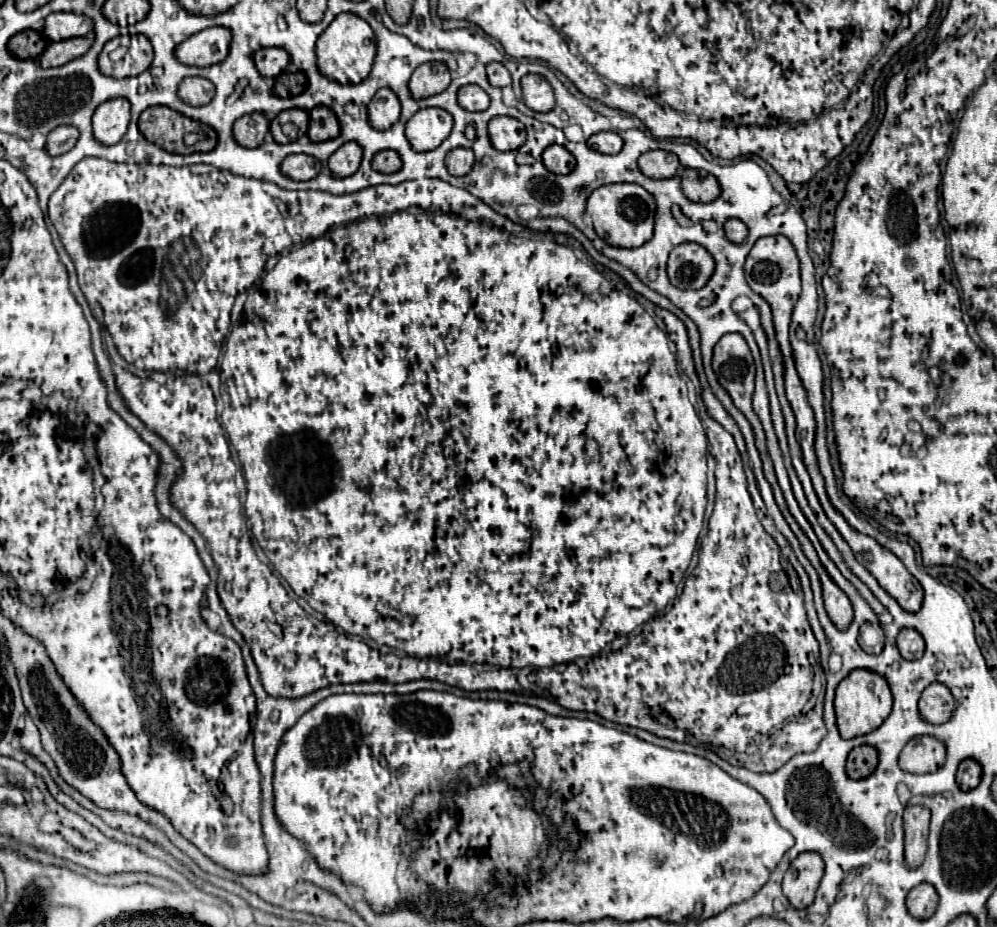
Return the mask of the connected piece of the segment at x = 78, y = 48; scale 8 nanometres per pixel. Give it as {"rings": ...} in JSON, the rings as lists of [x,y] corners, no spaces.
{"rings":[[[93,35],[71,37],[71,39],[63,39],[63,41],[51,41],[41,55],[41,65],[43,67],[65,65],[67,61],[87,53],[91,49],[91,45],[93,45]]]}

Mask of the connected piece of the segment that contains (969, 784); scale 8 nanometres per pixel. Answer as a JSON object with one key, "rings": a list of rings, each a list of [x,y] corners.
{"rings":[[[965,759],[961,761],[959,769],[957,769],[957,783],[963,791],[969,791],[973,787],[977,787],[981,781],[981,765],[975,759]]]}

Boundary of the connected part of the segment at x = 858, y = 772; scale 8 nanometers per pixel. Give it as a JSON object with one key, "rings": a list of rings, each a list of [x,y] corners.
{"rings":[[[871,745],[855,747],[847,757],[847,775],[851,779],[865,779],[877,767],[877,749]]]}

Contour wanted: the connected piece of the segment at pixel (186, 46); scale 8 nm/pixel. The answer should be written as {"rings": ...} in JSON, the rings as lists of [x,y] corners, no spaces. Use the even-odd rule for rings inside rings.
{"rings":[[[211,27],[183,41],[175,49],[175,55],[185,65],[207,67],[225,61],[225,57],[229,55],[229,45],[231,45],[231,31],[225,27]]]}

